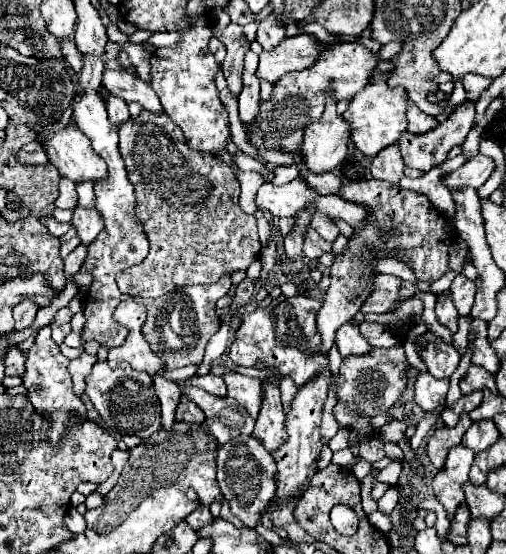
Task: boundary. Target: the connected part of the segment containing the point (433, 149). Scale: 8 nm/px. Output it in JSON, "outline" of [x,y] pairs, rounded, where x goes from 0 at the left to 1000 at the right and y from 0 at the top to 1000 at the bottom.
{"outline":[[[919,182],[911,193],[899,193],[887,215],[868,222],[864,233],[832,244],[800,236],[789,251],[800,298],[832,305],[836,312],[852,309],[856,301],[868,301],[895,265],[915,262],[923,240],[935,229],[935,215],[939,215],[939,186]]]}

